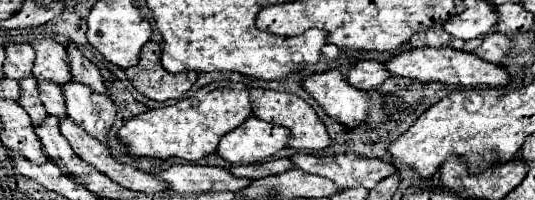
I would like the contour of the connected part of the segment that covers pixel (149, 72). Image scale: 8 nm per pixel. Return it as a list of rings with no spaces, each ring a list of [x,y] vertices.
[[[146,42],[140,52],[138,66],[128,68],[126,76],[140,94],[164,102],[184,96],[196,82],[198,72],[166,72],[160,64],[160,46],[156,42]]]

